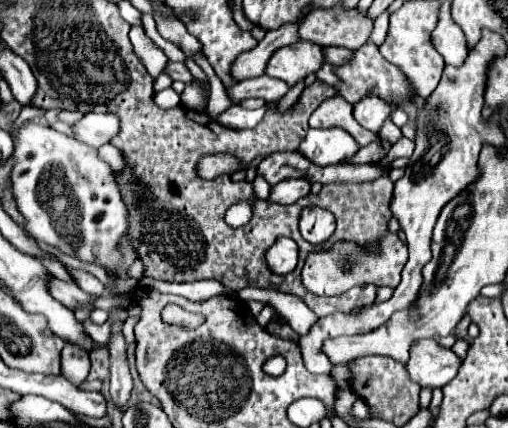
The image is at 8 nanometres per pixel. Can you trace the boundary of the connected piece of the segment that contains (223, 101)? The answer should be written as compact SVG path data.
M198 56L198 58L194 58L194 60L196 60L196 64L206 72L210 84L209 102L205 112L210 118L216 120L221 113L232 106L232 101L228 98L226 89L216 75L216 72L214 72L214 68L208 64L208 58L206 58L206 56Z

